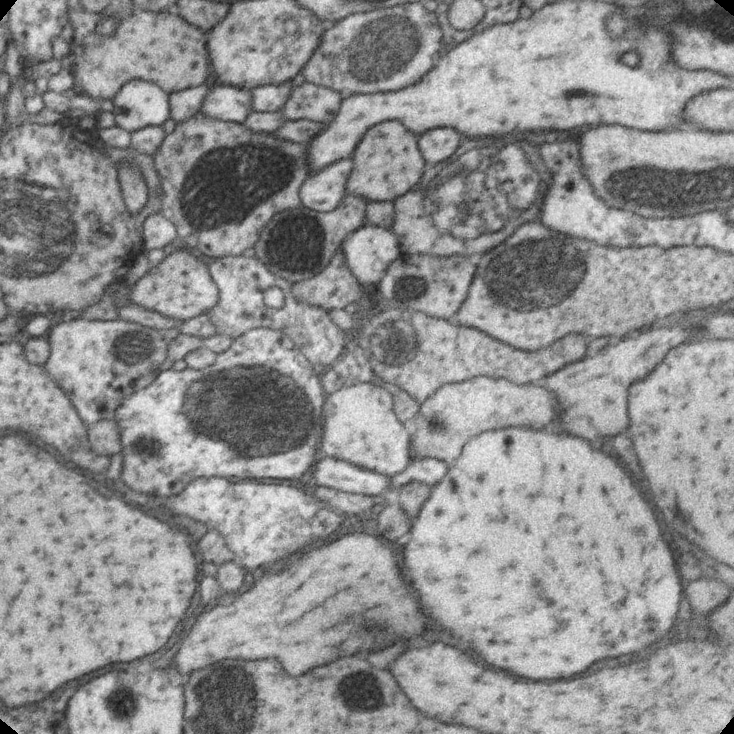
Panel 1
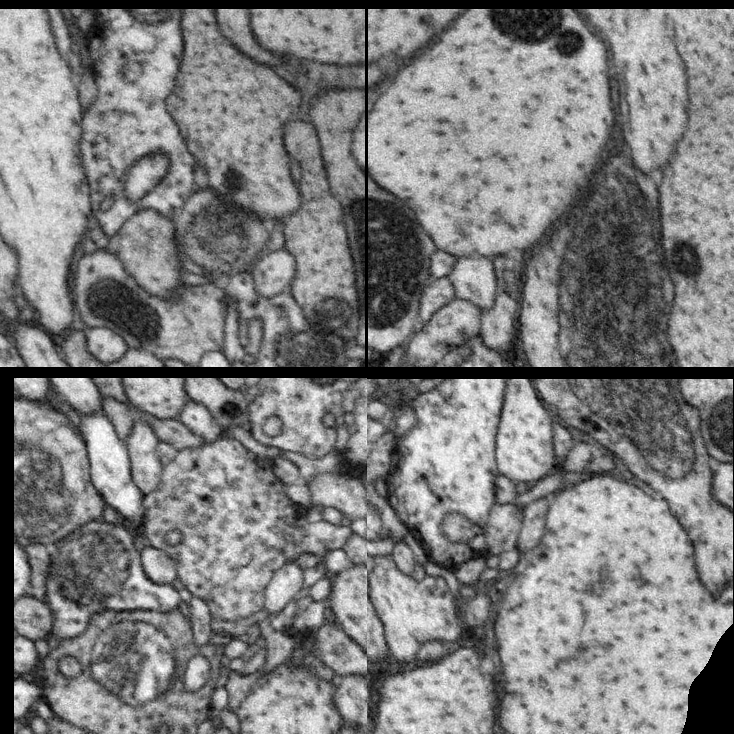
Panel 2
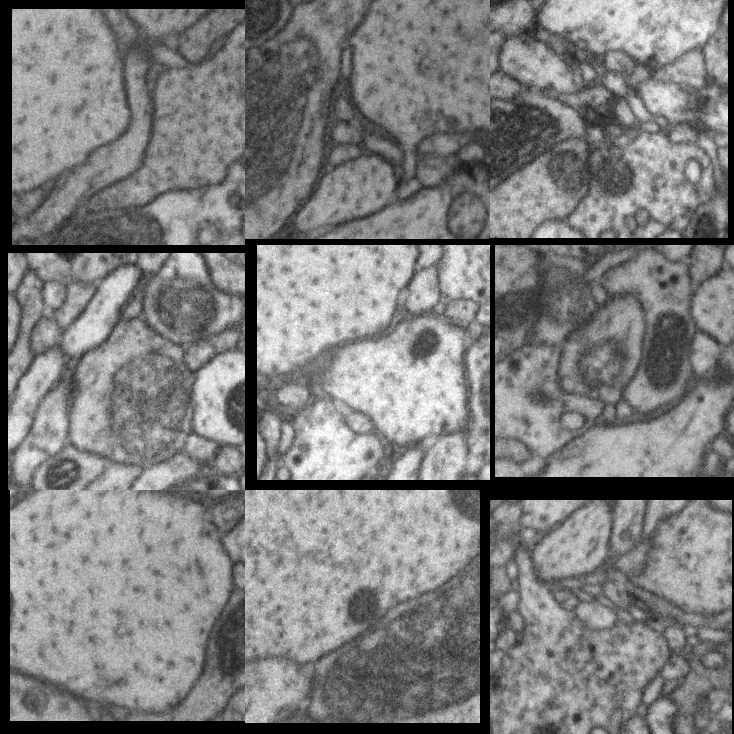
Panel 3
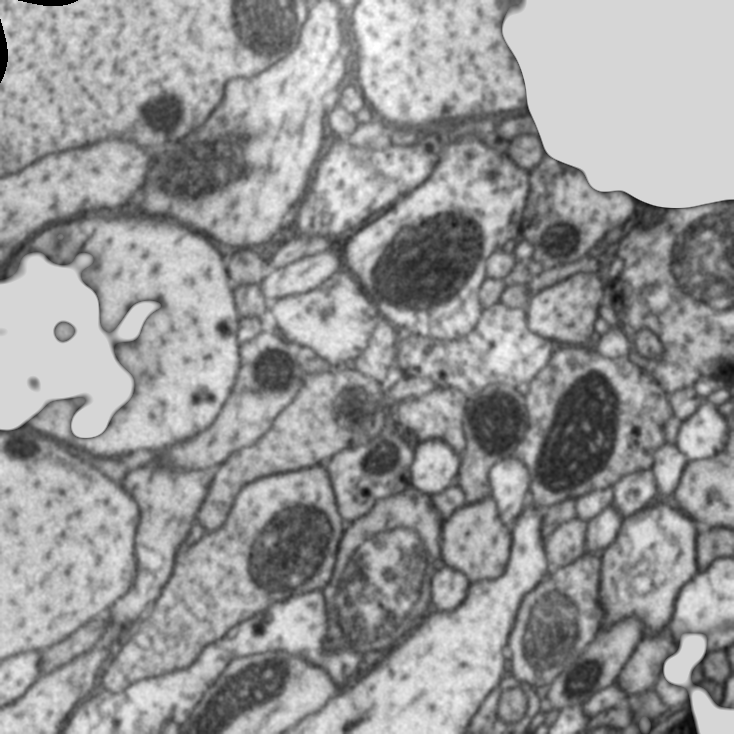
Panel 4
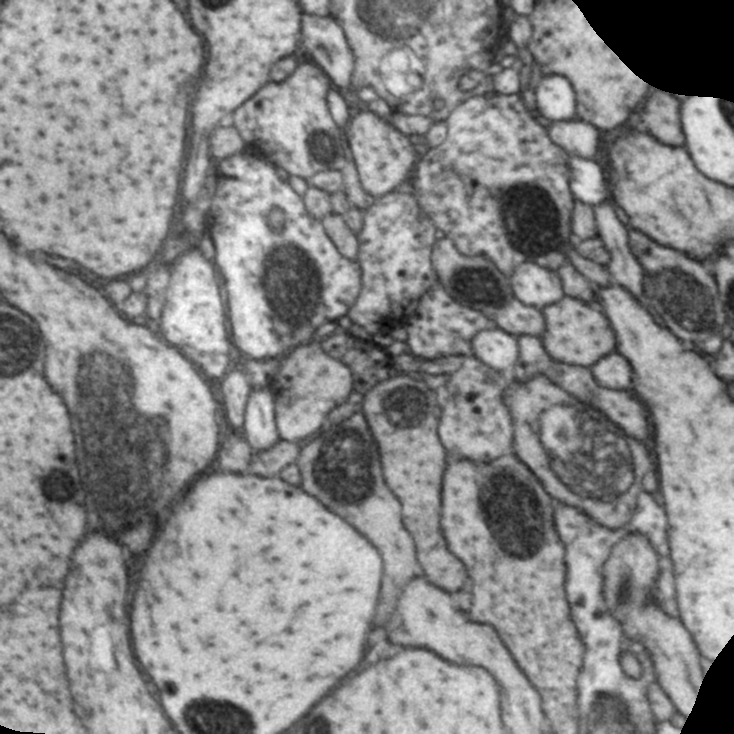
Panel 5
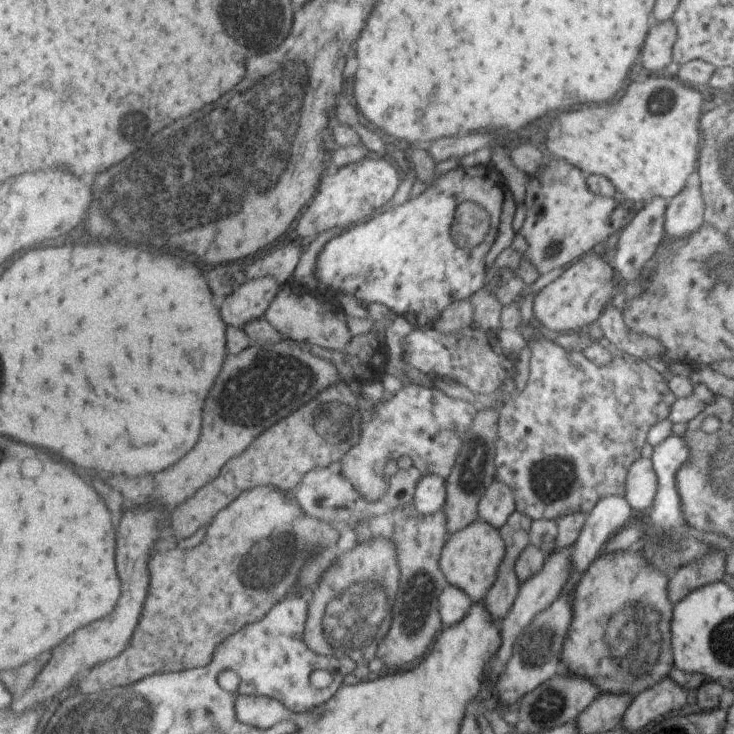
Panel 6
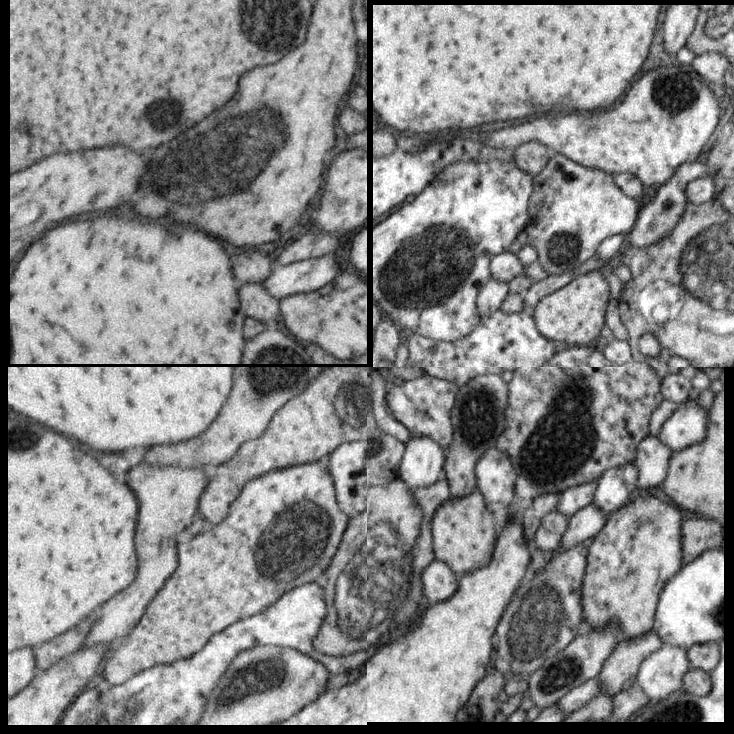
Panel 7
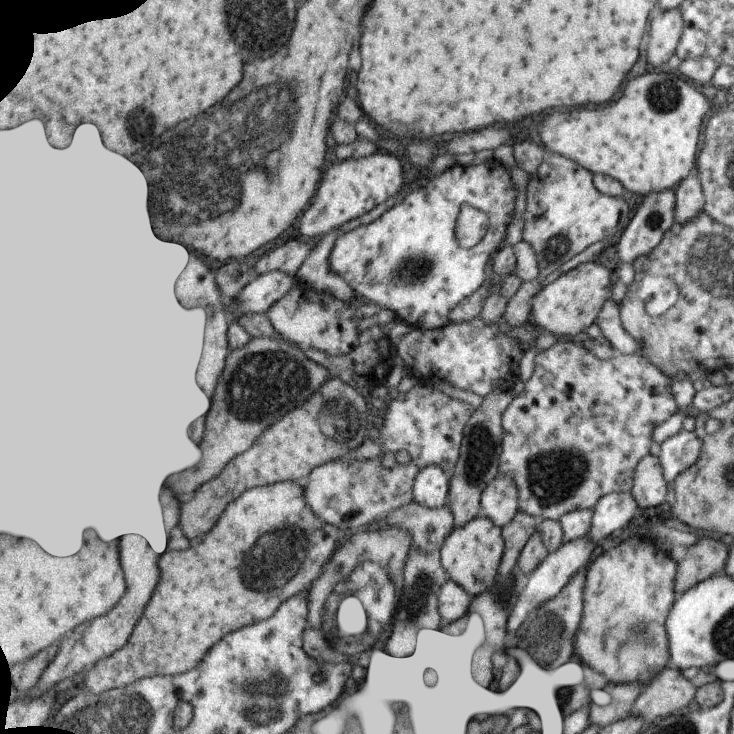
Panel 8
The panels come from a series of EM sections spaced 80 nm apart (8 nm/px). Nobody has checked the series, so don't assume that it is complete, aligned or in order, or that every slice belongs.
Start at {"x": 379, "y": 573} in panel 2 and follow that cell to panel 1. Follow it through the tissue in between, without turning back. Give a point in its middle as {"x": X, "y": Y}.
{"x": 96, "y": 363}

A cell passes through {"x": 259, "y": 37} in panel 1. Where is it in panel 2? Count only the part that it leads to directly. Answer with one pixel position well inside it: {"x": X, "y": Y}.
{"x": 25, "y": 475}

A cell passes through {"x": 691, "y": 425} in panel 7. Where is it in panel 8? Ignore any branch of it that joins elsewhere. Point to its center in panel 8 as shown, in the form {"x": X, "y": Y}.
{"x": 678, "y": 453}

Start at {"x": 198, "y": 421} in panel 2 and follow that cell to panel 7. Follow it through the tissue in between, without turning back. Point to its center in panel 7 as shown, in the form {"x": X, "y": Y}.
{"x": 497, "y": 473}

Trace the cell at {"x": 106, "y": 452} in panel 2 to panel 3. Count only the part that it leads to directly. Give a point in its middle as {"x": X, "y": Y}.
{"x": 102, "y": 314}

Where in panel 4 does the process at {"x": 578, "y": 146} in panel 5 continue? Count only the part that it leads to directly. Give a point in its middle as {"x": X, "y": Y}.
{"x": 669, "y": 464}

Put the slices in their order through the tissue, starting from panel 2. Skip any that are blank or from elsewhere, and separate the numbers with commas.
2, 3, 6, 8, 5, 7, 4, 1

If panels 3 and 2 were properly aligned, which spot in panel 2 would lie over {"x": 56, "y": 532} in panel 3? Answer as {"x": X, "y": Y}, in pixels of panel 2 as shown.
{"x": 568, "y": 116}

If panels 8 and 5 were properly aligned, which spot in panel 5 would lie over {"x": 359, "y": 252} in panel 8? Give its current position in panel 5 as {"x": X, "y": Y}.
{"x": 257, "y": 334}

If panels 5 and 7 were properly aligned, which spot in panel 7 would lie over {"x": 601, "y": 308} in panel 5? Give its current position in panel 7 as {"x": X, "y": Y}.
{"x": 495, "y": 553}

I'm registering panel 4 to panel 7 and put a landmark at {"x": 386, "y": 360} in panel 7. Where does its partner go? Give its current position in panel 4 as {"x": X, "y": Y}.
{"x": 381, "y": 356}

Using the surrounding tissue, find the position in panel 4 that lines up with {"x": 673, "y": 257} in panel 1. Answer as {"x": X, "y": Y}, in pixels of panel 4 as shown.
{"x": 197, "y": 644}

